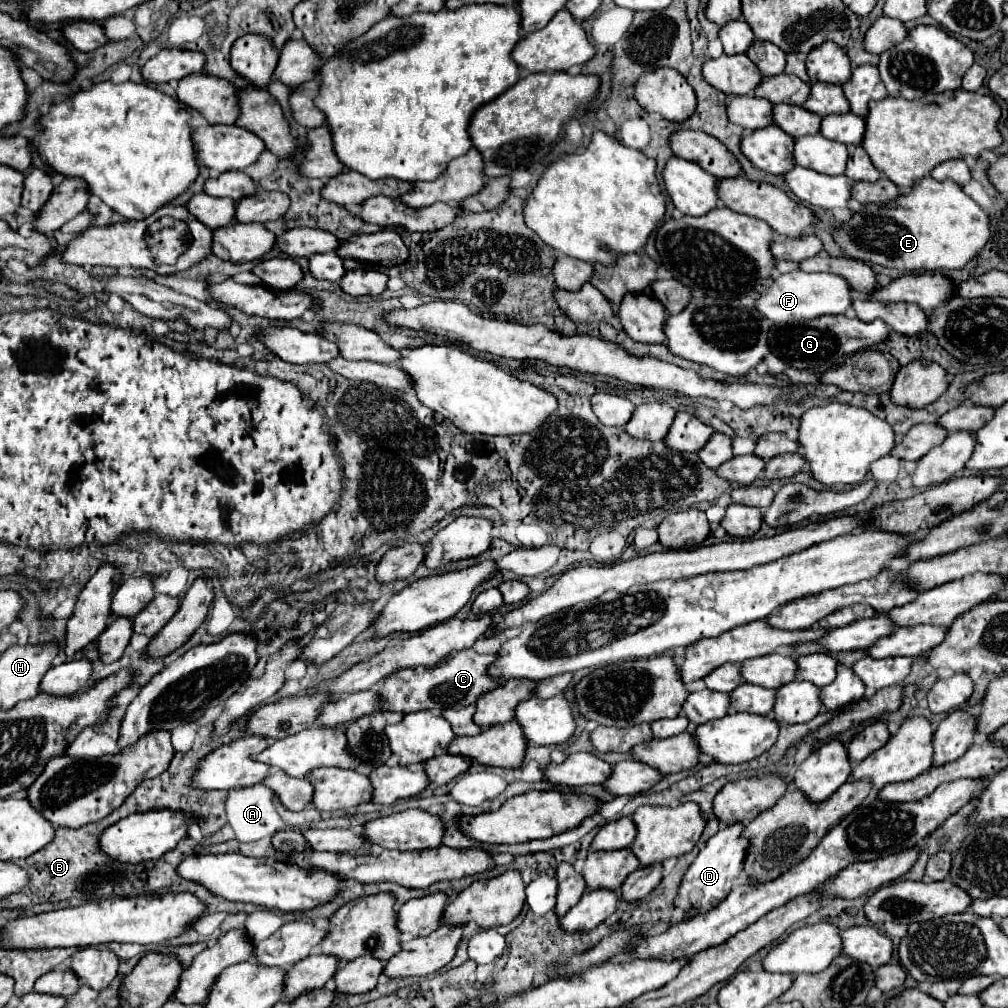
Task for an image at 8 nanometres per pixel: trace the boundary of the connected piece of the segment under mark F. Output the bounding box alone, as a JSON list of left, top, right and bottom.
[757,271,851,325]

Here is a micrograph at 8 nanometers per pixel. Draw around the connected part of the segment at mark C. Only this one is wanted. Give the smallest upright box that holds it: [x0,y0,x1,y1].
[381,649,505,711]

